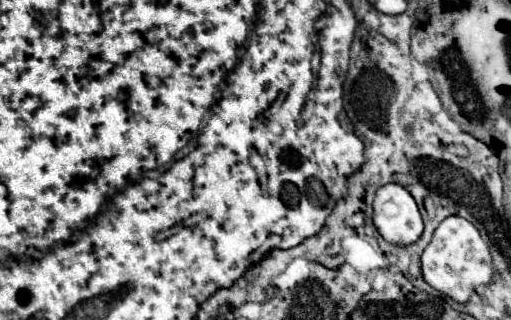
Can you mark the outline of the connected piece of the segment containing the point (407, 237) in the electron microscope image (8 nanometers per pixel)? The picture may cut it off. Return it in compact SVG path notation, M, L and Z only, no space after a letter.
M390 196L380 208L380 234L392 236L396 246L410 246L422 236L424 222L418 212L416 200L410 196Z

